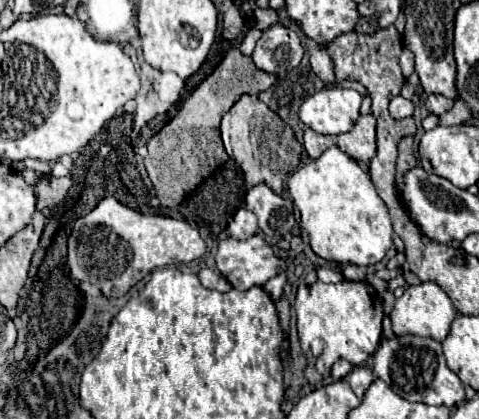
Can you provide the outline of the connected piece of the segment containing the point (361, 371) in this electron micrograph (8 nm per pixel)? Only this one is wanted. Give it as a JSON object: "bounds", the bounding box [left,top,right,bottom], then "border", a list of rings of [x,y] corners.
{"bounds":[347,366,375,398],"border":[[[355,366],[349,374],[347,374],[347,382],[351,386],[351,390],[355,392],[357,398],[363,398],[363,394],[367,392],[367,388],[371,386],[371,382],[375,380],[375,374],[371,368],[365,366]]]}

